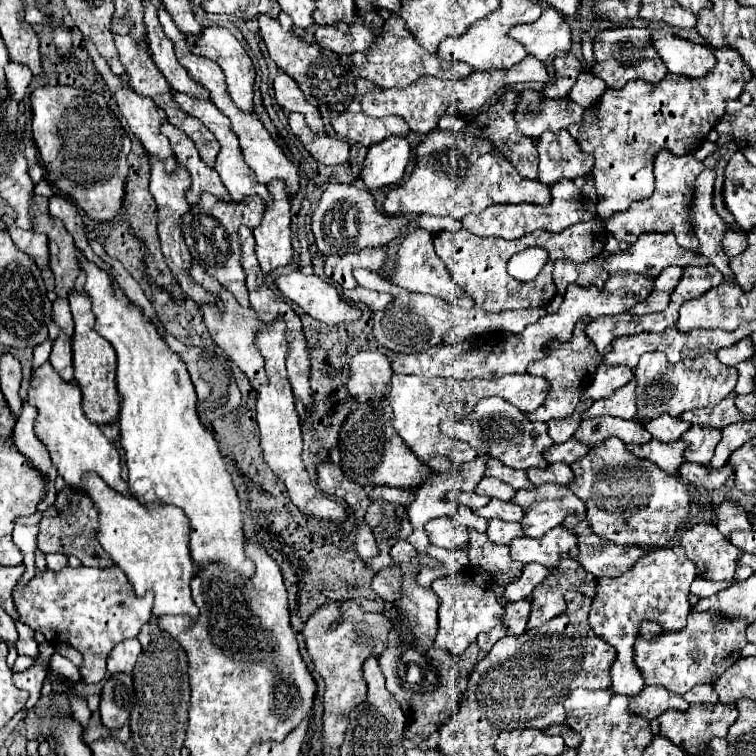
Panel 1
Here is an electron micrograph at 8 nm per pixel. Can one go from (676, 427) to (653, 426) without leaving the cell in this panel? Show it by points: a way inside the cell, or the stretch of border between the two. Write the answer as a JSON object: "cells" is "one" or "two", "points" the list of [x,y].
{"cells":"one","points":[[662,425]]}

